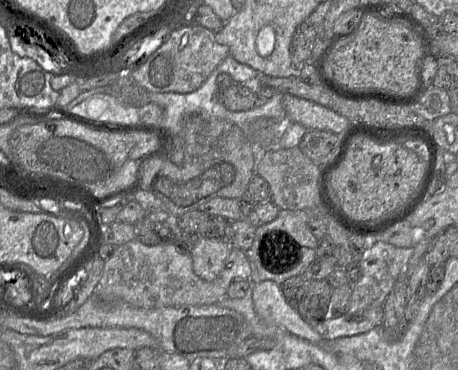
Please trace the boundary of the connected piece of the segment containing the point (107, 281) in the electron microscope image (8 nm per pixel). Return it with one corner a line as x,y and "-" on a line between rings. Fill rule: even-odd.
139,239
116,247
113,255
105,260
103,273
94,294
114,295
140,308
168,306
205,306
216,304
227,296
232,282
250,280
251,267
246,252
232,248
220,275
206,281
193,270
192,257
174,243
146,245

